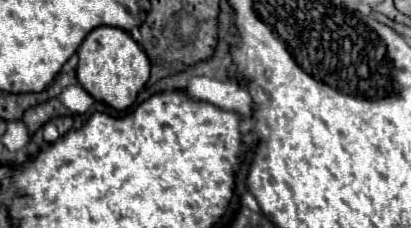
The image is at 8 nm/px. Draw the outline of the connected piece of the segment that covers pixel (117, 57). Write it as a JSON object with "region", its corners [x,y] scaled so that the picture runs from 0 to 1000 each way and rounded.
{"region":[[[234,118],[190,215],[190,355],[238,443],[263,452],[282,487],[307,487],[326,461],[341,390],[365,338],[367,276],[336,189],[287,118]]]}

